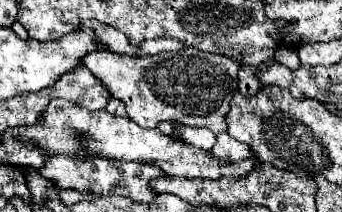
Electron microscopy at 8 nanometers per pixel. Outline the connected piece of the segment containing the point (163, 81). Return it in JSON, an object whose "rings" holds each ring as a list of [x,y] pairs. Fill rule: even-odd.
{"rings":[[[195,47],[151,57],[101,51],[85,57],[85,67],[89,67],[101,83],[105,81],[103,85],[109,93],[121,99],[129,117],[145,129],[155,129],[161,121],[179,121],[191,127],[209,127],[215,135],[227,131],[225,117],[237,91],[239,63],[225,55],[199,51]]]}

